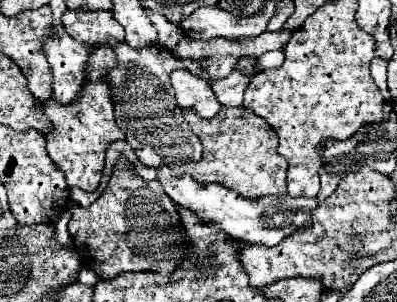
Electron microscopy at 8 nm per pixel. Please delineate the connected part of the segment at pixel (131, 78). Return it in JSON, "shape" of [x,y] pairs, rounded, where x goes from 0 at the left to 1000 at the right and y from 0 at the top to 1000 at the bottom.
{"shape":[[[277,129],[272,149],[282,149],[292,175],[292,222],[282,222],[267,242],[267,275],[282,301],[282,334],[292,361],[292,401],[297,421],[322,434],[317,474],[343,500],[343,520],[358,546],[388,553],[398,566],[398,599],[413,626],[413,639],[453,685],[469,685],[499,712],[509,738],[549,745],[559,772],[569,772],[584,798],[605,805],[655,805],[670,818],[700,811],[715,785],[736,778],[746,758],[766,752],[786,699],[798,685],[796,656],[725,652],[660,652],[632,662],[612,656],[597,636],[547,606],[499,606],[474,573],[474,513],[509,513],[504,460],[479,434],[474,407],[463,401],[458,361],[443,341],[438,295],[428,275],[428,242],[443,228],[474,228],[489,255],[509,255],[529,275],[544,328],[567,351],[599,354],[612,344],[615,301],[630,275],[630,248],[610,235],[584,235],[564,262],[534,268],[509,215],[494,202],[458,202],[448,189],[433,189],[433,175],[408,149],[383,149],[363,162],[332,162],[317,136]]]}

